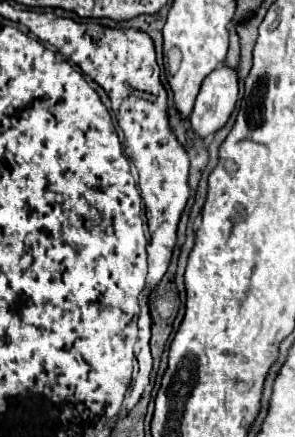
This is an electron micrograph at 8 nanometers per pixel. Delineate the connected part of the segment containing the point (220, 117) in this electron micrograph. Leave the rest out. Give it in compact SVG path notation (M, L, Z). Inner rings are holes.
M222 66L206 76L194 110L190 114L192 130L198 138L214 136L232 116L238 100L238 76L236 70Z

